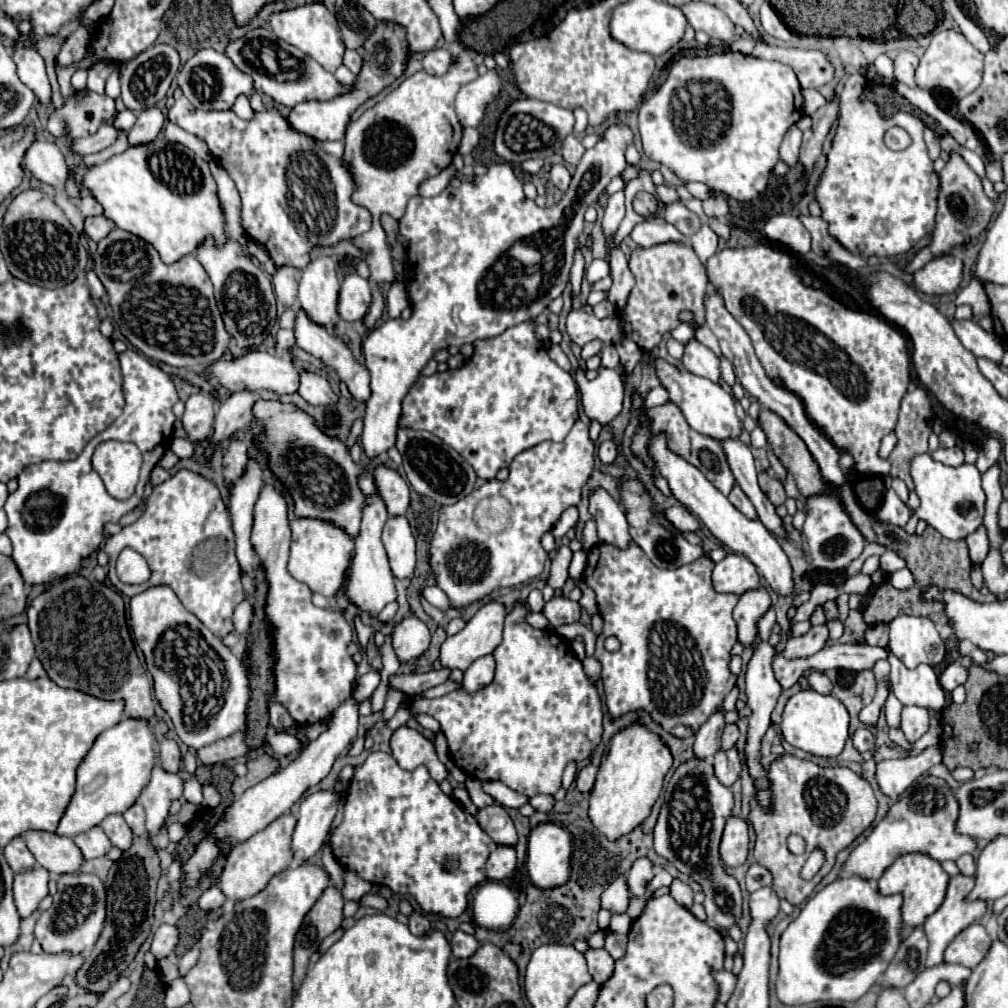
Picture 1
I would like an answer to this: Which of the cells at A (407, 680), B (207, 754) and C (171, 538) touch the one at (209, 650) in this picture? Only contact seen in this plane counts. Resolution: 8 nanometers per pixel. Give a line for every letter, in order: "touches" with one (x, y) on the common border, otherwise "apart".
A: apart
B: touches (220, 739)
C: touches (182, 605)

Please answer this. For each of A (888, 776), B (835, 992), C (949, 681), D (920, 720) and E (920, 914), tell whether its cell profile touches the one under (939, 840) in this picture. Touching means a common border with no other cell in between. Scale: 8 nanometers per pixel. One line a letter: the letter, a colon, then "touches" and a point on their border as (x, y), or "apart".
A: touches (908, 790)
B: touches (859, 876)
C: apart
D: apart
E: touches (907, 853)

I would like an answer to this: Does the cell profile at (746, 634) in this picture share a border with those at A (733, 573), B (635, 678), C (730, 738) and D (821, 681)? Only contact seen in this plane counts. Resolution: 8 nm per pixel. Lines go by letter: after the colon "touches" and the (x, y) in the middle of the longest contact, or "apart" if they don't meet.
A: touches (749, 589)
B: touches (734, 619)
C: apart
D: apart

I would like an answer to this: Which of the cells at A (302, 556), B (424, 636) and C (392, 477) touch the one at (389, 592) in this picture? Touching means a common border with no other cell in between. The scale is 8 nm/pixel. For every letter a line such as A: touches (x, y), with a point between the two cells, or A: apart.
A: touches (349, 565)
B: apart
C: touches (378, 491)

